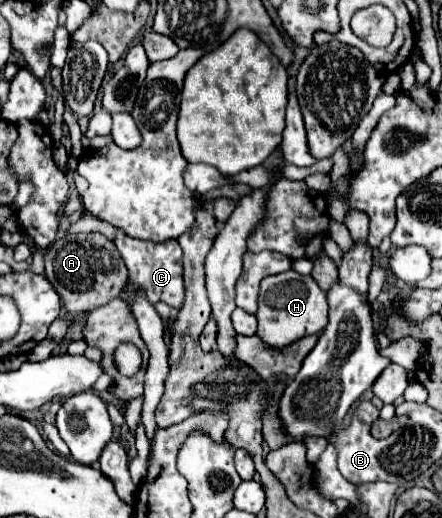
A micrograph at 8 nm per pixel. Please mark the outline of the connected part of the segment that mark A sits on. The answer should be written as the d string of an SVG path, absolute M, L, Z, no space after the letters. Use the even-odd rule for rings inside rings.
M91 233L87 237L75 237L71 241L55 241L49 249L43 251L45 257L45 277L49 283L55 287L59 293L65 309L67 309L67 319L65 321L53 321L49 327L49 335L29 353L31 361L43 361L49 355L53 355L55 347L63 341L69 323L73 321L75 313L87 313L97 307L103 307L111 299L115 299L125 283L127 283L127 267L121 261L119 251L115 249L113 241L109 241L101 233Z

